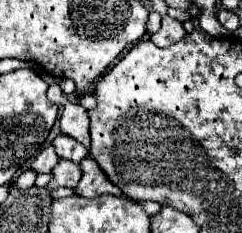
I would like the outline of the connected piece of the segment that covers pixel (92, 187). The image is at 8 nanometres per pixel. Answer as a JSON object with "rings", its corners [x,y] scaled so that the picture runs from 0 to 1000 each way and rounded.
{"rings":[[[376,670],[335,687],[335,730],[343,730],[343,755],[310,807],[326,841],[343,850],[393,850],[417,833],[500,841],[500,815],[417,738],[417,721],[401,721],[401,695]]]}

